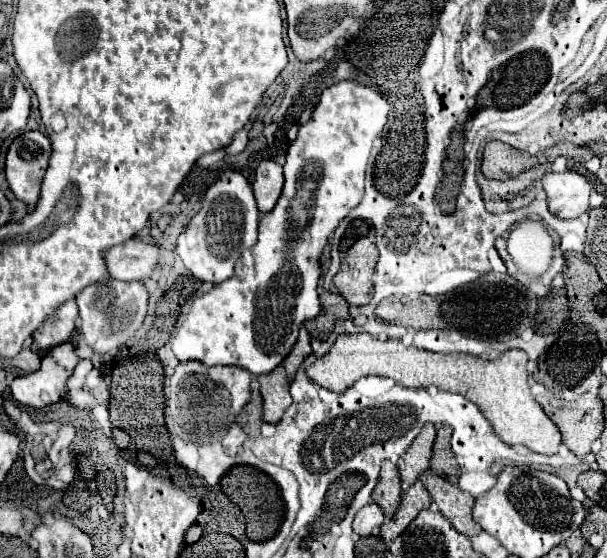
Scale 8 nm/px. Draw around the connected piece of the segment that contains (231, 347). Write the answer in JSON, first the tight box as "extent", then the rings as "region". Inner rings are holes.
{"extent":[173,80,387,374],"region":[[[341,80],[323,90],[313,116],[299,128],[295,142],[285,154],[283,194],[275,208],[263,214],[257,244],[241,254],[241,264],[237,260],[233,278],[217,284],[193,302],[183,326],[175,332],[173,350],[181,362],[201,360],[208,367],[241,366],[251,374],[267,374],[283,362],[297,340],[299,326],[305,320],[315,318],[321,310],[317,294],[317,282],[321,276],[319,256],[337,224],[361,202],[361,198],[363,200],[366,168],[371,160],[375,139],[382,140],[381,132],[387,124],[387,116],[387,100],[371,86],[354,80]]]}

